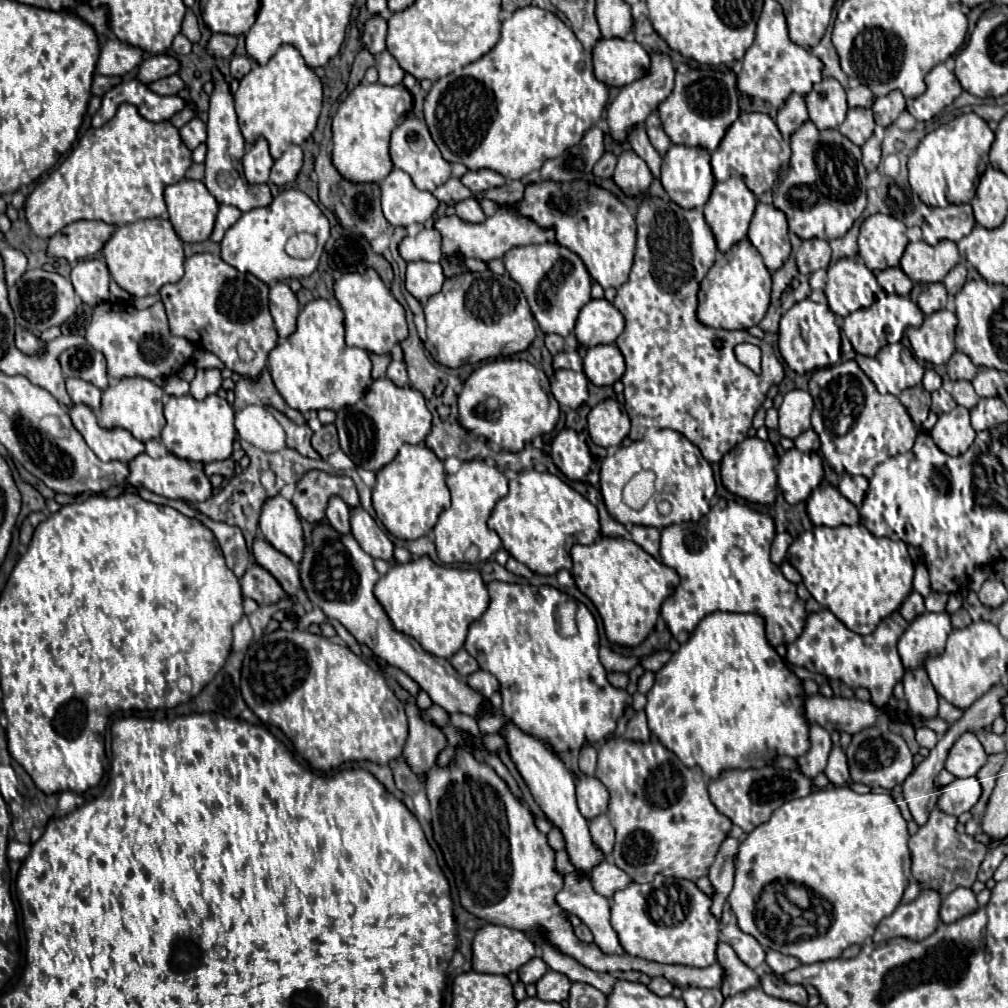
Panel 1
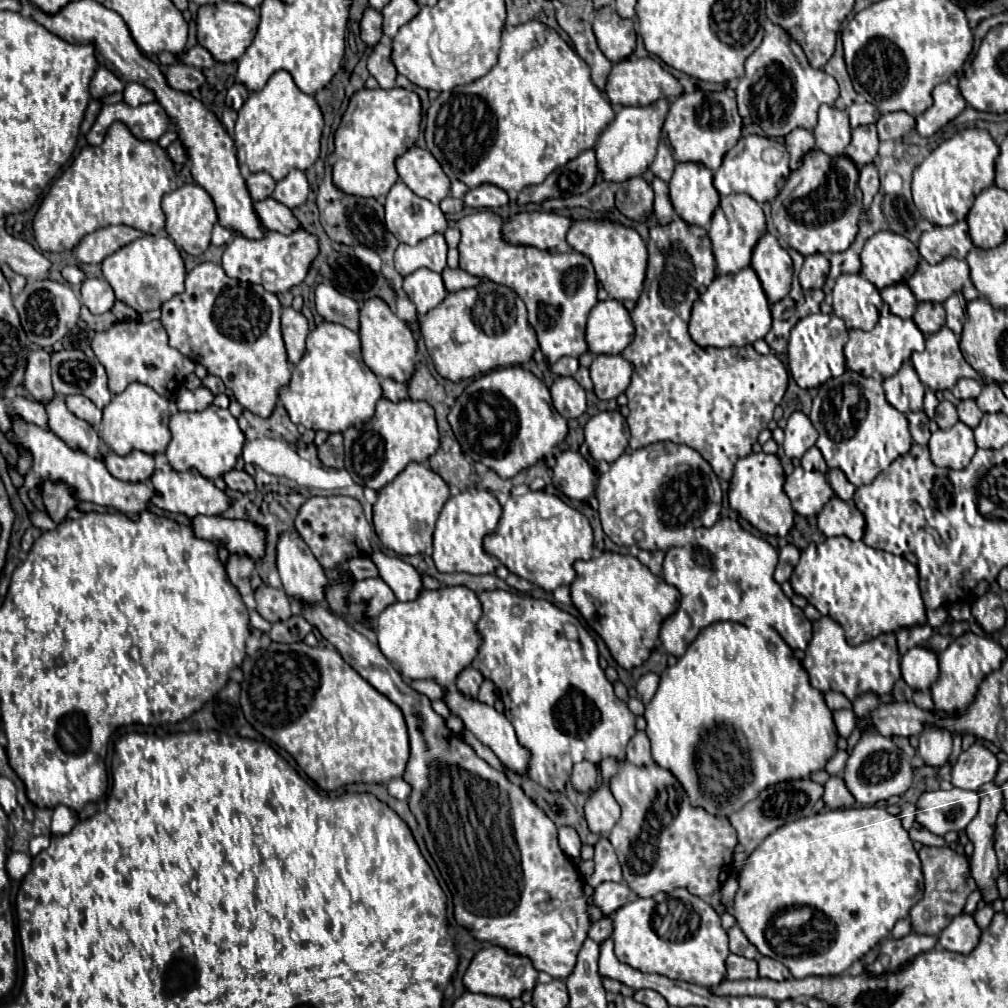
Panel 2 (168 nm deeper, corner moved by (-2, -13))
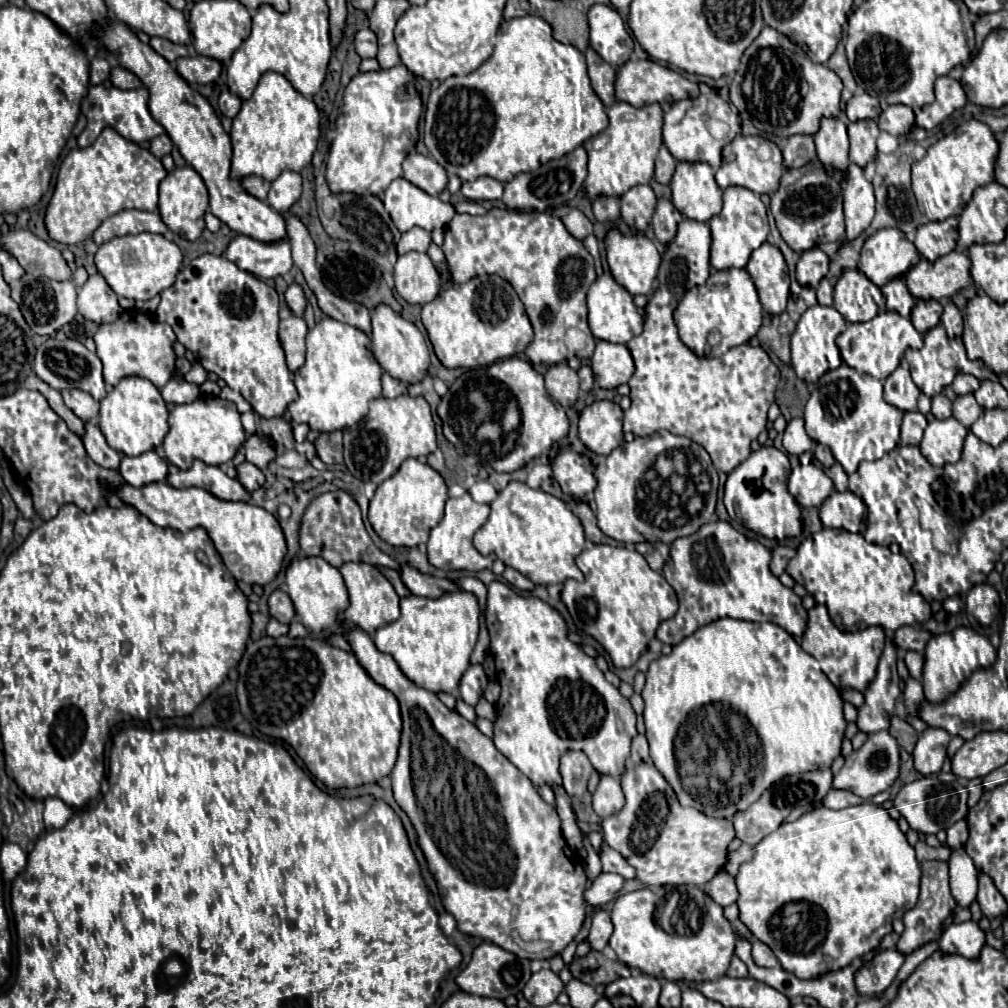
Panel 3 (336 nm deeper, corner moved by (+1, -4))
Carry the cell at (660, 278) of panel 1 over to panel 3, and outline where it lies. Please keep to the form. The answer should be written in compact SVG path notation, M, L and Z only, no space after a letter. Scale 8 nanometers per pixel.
M684 218L684 220L678 224L676 236L666 244L666 250L662 252L662 262L660 262L660 270L658 270L658 286L654 288L654 292L652 292L652 296L648 298L648 304L646 304L646 308L644 308L644 330L642 330L640 336L634 336L634 338L626 344L628 350L630 350L630 354L632 354L632 358L634 358L636 370L634 370L632 378L628 380L632 406L624 412L624 432L632 432L634 436L650 436L650 434L654 434L654 432L658 432L658 430L668 430L668 432L672 432L672 434L686 436L686 438L690 438L690 440L696 440L700 446L704 446L704 450L712 456L712 462L716 464L718 470L730 472L730 470L734 470L742 460L748 458L748 454L750 454L750 442L752 442L754 438L758 438L758 434L766 428L766 422L768 422L766 412L768 412L770 404L774 402L774 390L776 390L776 384L778 384L778 374L780 374L780 370L778 370L778 366L770 360L770 356L766 354L766 350L764 350L762 346L742 344L742 346L736 346L736 348L728 350L728 352L724 354L724 358L706 358L706 356L698 356L698 354L694 354L688 346L684 346L684 342L682 342L680 336L678 336L676 322L674 322L674 310L676 310L680 298L686 294L686 290L704 284L704 282L708 280L708 274L710 274L710 228L708 228L706 222L696 222L696 220Z

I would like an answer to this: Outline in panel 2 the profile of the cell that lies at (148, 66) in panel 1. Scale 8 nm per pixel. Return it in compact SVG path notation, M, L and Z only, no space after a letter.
M183 63L169 65L169 67L165 69L165 75L167 75L167 83L169 83L173 89L187 91L187 93L199 89L199 87L205 83L205 75L203 75L201 69L195 69L195 67L183 65Z

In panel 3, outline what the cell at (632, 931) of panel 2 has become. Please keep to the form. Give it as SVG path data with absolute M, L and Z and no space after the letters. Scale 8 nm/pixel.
M686 886L682 900L696 900L700 910L698 930L692 934L668 934L654 922L656 890L642 888L616 898L612 908L614 934L610 938L610 948L616 952L618 960L630 968L638 968L658 980L716 980L726 974L730 958L734 954L734 930L722 914L722 906L712 902L702 888Z

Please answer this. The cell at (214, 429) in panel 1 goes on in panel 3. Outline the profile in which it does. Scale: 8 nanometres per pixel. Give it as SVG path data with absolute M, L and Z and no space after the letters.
M200 396L192 404L174 406L168 418L170 432L164 438L164 452L168 462L176 468L190 466L192 460L202 460L210 466L220 466L234 458L238 448L246 440L246 432L240 424L240 412L228 400L218 396Z

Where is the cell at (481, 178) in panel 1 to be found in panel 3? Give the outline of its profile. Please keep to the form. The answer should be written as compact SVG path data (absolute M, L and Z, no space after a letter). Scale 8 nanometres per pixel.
M480 176L474 182L462 182L462 196L468 200L500 200L502 198L504 184L490 178L490 176Z

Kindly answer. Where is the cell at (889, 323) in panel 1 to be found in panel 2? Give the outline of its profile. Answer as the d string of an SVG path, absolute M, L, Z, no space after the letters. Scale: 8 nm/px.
M891 313L881 315L877 325L871 331L859 331L851 329L849 339L845 343L843 351L847 359L847 367L863 377L873 377L877 381L883 381L891 375L895 375L903 361L907 361L914 351L922 352L925 349L926 338L923 333L917 331L917 325L911 319L899 319Z

